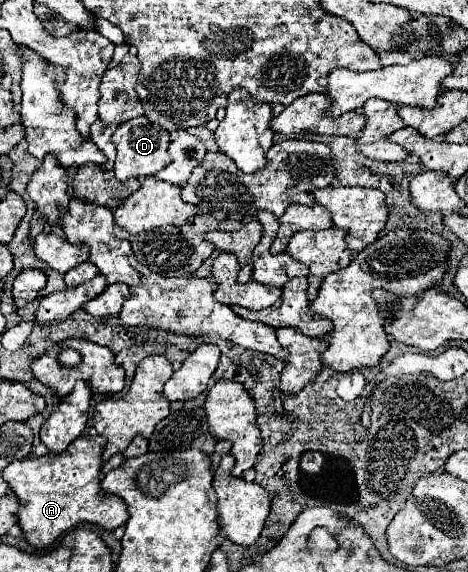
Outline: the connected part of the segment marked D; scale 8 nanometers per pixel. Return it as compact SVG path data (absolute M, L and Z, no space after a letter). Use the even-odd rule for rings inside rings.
M145 115L135 117L135 119L119 125L115 135L113 135L113 143L117 147L117 159L115 159L113 171L115 171L115 177L119 181L127 181L129 177L143 179L143 177L155 175L171 163L171 157L167 153L169 143L171 143L169 133L163 131L157 123L151 123Z

